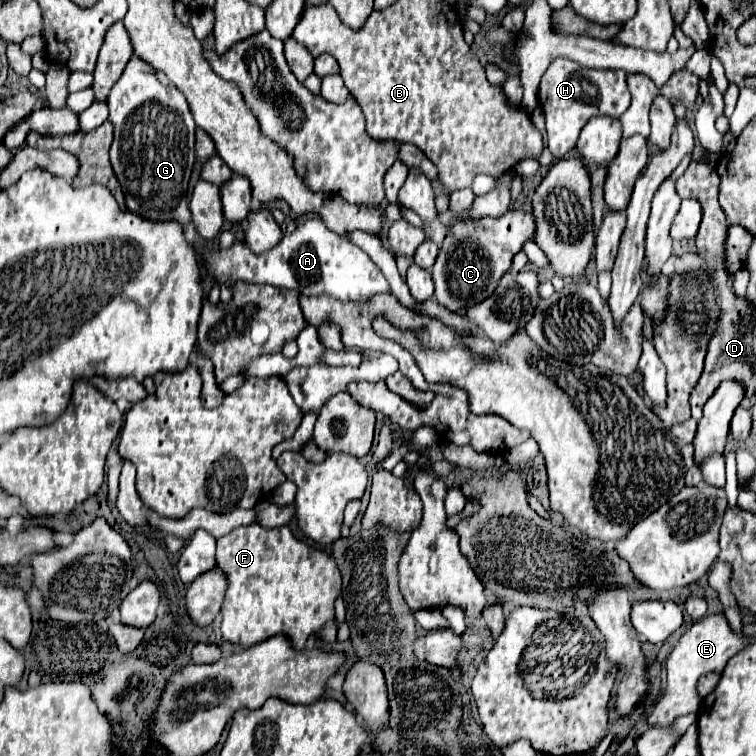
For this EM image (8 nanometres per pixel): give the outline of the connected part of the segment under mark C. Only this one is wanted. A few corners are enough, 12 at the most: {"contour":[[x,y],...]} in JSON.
{"contour":[[534,216],[454,224],[430,272],[454,314],[494,294]]}

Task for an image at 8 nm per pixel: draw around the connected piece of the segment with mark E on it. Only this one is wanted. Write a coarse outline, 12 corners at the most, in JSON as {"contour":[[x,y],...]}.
{"contour":[[724,614],[690,626],[668,656],[668,684],[646,716],[670,726],[698,712],[696,682],[722,672],[752,638]]}

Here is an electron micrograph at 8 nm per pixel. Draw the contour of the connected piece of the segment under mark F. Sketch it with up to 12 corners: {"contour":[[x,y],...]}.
{"contour":[[260,524],[218,538],[222,636],[296,650],[334,618],[336,562]]}

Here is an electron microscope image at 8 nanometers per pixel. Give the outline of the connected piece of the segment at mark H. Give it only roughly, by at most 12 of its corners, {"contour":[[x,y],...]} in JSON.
{"contour":[[556,58],[540,82],[548,148],[562,158],[592,116],[630,106],[622,70]]}

